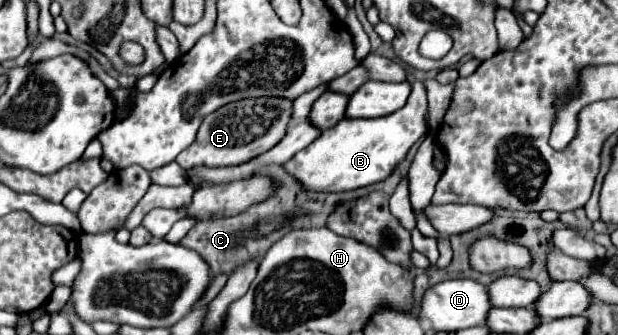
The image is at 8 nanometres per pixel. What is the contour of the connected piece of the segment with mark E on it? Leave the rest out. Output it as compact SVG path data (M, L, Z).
M251 98L231 102L205 116L195 142L177 156L177 164L185 170L193 166L235 166L273 148L283 136L291 116L291 100L285 98Z

